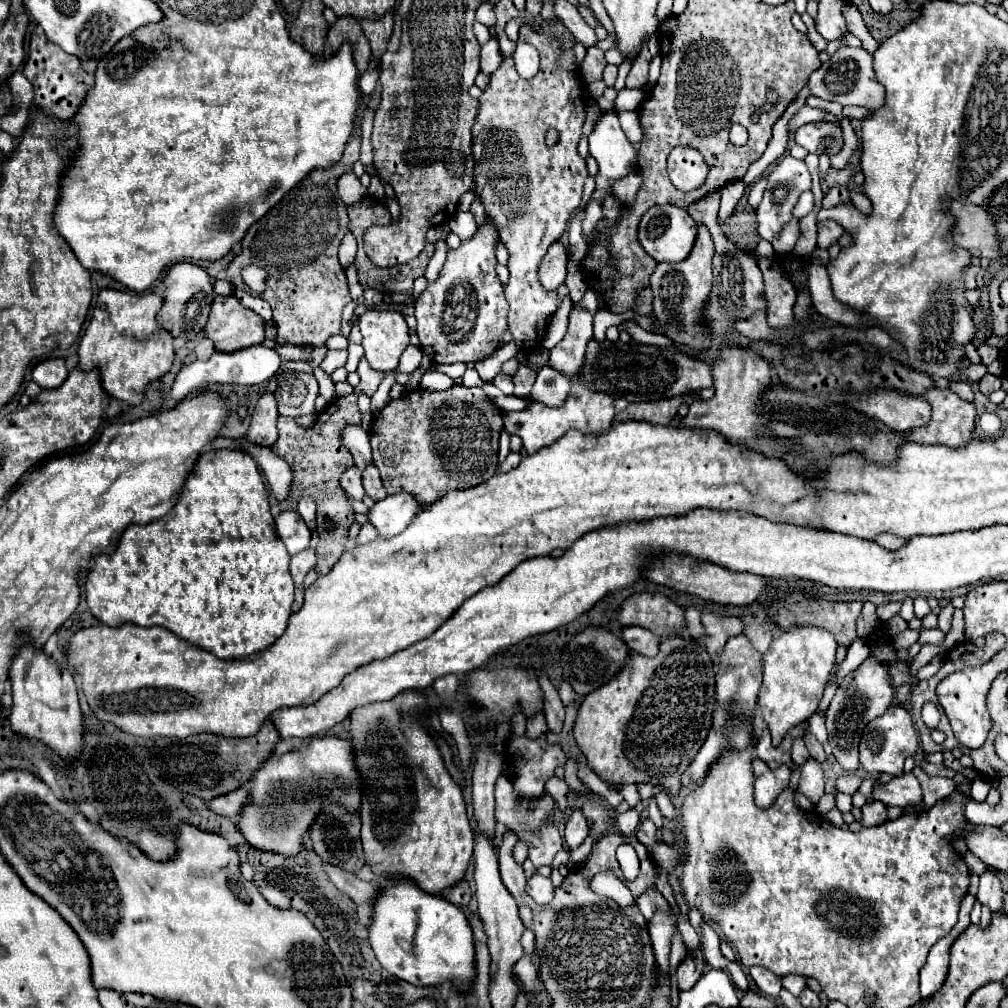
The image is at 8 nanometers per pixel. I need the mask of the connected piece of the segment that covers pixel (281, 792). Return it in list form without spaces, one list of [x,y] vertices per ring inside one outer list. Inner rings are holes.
[[[338,735],[314,737],[284,755],[270,753],[254,773],[248,805],[244,805],[244,811],[234,819],[234,825],[250,847],[296,857],[304,847],[316,815],[320,815],[326,805],[340,803],[348,813],[360,811],[360,775],[354,759],[352,741]]]

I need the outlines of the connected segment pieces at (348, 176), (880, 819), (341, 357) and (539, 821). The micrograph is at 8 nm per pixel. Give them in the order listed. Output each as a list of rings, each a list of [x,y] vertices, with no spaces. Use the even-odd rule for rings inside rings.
[[[344,173],[338,179],[338,193],[340,193],[342,201],[346,205],[350,205],[350,203],[354,203],[366,195],[366,187],[360,183],[360,179],[354,173]]]
[[[872,801],[872,803],[866,803],[862,807],[862,821],[860,823],[852,823],[852,829],[860,829],[860,827],[872,827],[872,825],[880,825],[888,821],[888,813],[886,813],[886,805],[880,803],[880,801]]]
[[[336,349],[336,351],[328,351],[326,353],[326,359],[322,361],[322,369],[326,373],[332,373],[336,371],[338,367],[344,367],[346,365],[346,359],[348,359],[348,351],[346,349]]]
[[[500,775],[496,781],[496,819],[510,827],[520,841],[528,843],[528,859],[534,863],[534,867],[550,865],[554,855],[562,849],[560,831],[554,825],[554,799],[550,793],[544,793],[540,799],[522,799],[516,795],[512,779]]]

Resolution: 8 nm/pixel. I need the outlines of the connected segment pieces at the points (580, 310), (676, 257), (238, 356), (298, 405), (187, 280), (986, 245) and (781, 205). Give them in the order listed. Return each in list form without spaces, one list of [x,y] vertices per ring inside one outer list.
[[[574,307],[570,313],[568,335],[550,351],[550,361],[554,369],[562,371],[566,377],[574,377],[584,365],[584,353],[592,341],[592,313],[584,307]]]
[[[656,205],[648,209],[638,225],[638,241],[644,247],[644,251],[656,259],[656,261],[666,261],[666,263],[680,263],[686,259],[694,247],[698,233],[696,221],[688,215],[686,209],[672,207],[672,205]]]
[[[254,345],[248,349],[240,349],[236,353],[218,353],[214,351],[210,359],[206,361],[194,361],[190,365],[184,365],[182,371],[178,373],[172,391],[164,397],[164,399],[174,399],[174,401],[182,401],[186,395],[190,395],[194,389],[210,385],[210,383],[232,383],[232,385],[258,385],[262,381],[272,379],[278,369],[280,369],[282,361],[278,357],[278,353],[274,349],[268,349],[264,345]]]
[[[284,371],[278,375],[278,385],[274,391],[278,413],[284,417],[314,415],[314,401],[318,397],[318,381],[312,373]]]
[[[180,261],[180,263],[172,265],[164,277],[164,305],[158,311],[156,321],[174,339],[176,337],[194,339],[196,335],[202,333],[202,329],[208,321],[212,301],[214,301],[214,291],[212,291],[212,281],[210,281],[208,273],[198,265],[192,265],[188,261]]]
[[[952,201],[952,213],[956,217],[954,227],[954,243],[962,249],[968,249],[974,257],[980,259],[1000,259],[1002,241],[996,233],[994,217],[976,205],[964,205],[960,201]]]
[[[784,157],[768,175],[768,183],[766,183],[766,191],[764,197],[756,209],[756,217],[758,217],[758,229],[764,231],[764,239],[772,241],[780,229],[792,219],[792,209],[800,197],[802,191],[808,191],[812,187],[812,175],[806,167],[804,161],[798,161],[794,157]]]

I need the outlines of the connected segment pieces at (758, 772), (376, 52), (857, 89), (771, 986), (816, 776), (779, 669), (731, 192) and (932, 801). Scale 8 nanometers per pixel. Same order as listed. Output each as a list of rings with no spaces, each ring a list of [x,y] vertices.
[[[754,759],[752,769],[754,769],[754,803],[760,809],[768,809],[776,801],[776,795],[780,795],[788,787],[790,769],[782,765],[776,771],[772,771],[760,759]]]
[[[388,13],[388,15],[384,15],[384,19],[378,19],[378,21],[362,19],[360,25],[362,25],[362,31],[364,31],[370,47],[372,47],[372,57],[380,59],[384,55],[384,51],[386,51],[390,35],[392,35],[394,13]]]
[[[840,47],[836,55],[832,55],[810,75],[810,91],[820,99],[836,101],[840,105],[862,105],[870,111],[876,111],[880,105],[884,105],[884,87],[876,81],[872,55],[862,47]]]
[[[752,967],[752,969],[750,969],[750,977],[754,979],[756,987],[758,987],[764,995],[774,997],[774,999],[778,997],[778,993],[780,993],[780,989],[782,989],[780,977],[776,977],[774,973],[770,973],[770,971],[764,969],[764,967]]]
[[[808,759],[808,763],[802,767],[802,775],[800,775],[800,785],[798,791],[804,793],[812,805],[814,811],[818,813],[818,801],[824,795],[824,775],[822,775],[822,767],[820,763],[816,763],[814,759]]]
[[[794,627],[776,637],[762,655],[764,683],[758,695],[758,705],[770,729],[774,747],[780,745],[788,729],[806,721],[816,711],[836,659],[836,647],[836,639],[820,627]]]
[[[736,181],[736,183],[728,183],[728,187],[722,187],[720,189],[722,193],[722,203],[720,203],[720,211],[718,211],[718,219],[724,221],[732,215],[736,203],[742,199],[742,195],[746,193],[746,185],[742,181]]]
[[[920,765],[914,767],[914,775],[922,785],[922,799],[924,799],[926,809],[934,807],[940,799],[948,797],[956,789],[956,783],[952,779],[948,779],[948,777],[930,777],[930,775],[924,773],[924,769]]]

